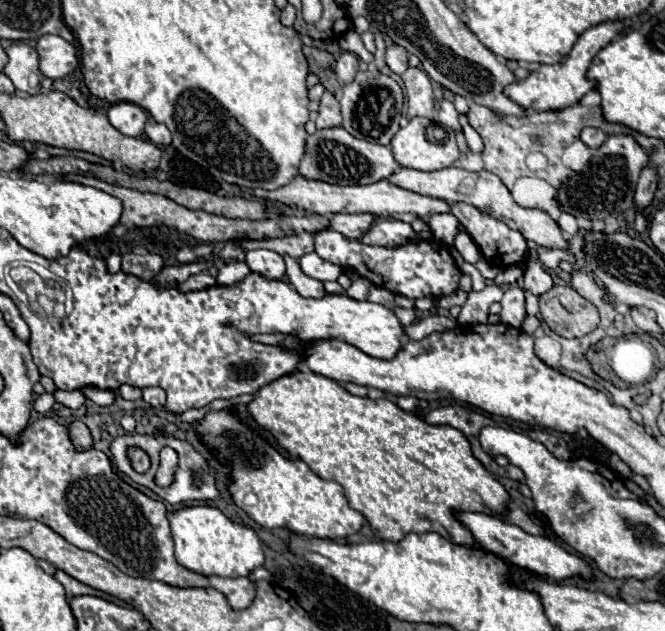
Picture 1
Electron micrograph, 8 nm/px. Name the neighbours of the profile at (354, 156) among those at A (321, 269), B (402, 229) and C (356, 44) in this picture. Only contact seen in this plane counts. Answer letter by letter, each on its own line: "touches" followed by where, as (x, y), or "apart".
A: apart
B: apart
C: apart

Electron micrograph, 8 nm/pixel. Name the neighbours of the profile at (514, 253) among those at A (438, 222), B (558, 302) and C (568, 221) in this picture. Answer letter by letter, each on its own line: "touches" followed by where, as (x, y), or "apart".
A: touches (459, 220)
B: apart
C: apart

